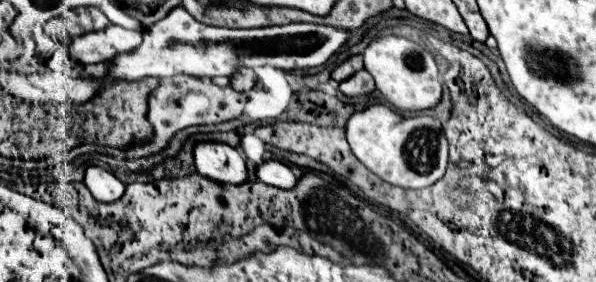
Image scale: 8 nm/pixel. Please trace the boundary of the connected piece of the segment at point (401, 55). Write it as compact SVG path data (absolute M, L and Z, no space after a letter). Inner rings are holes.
M386 35L386 37L374 39L364 51L364 69L374 77L374 83L382 95L382 101L390 103L400 113L426 111L440 103L442 81L438 75L436 61L424 47L404 37Z

